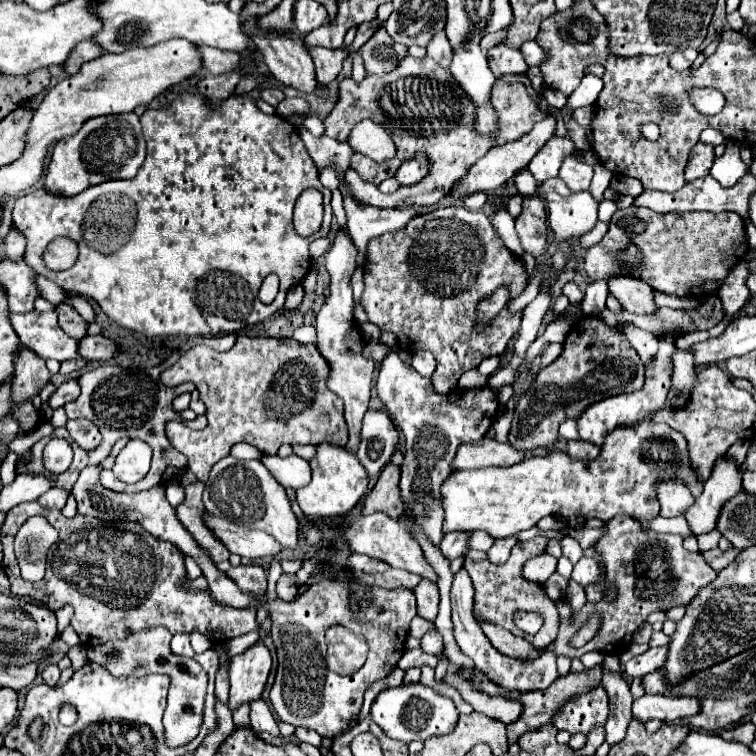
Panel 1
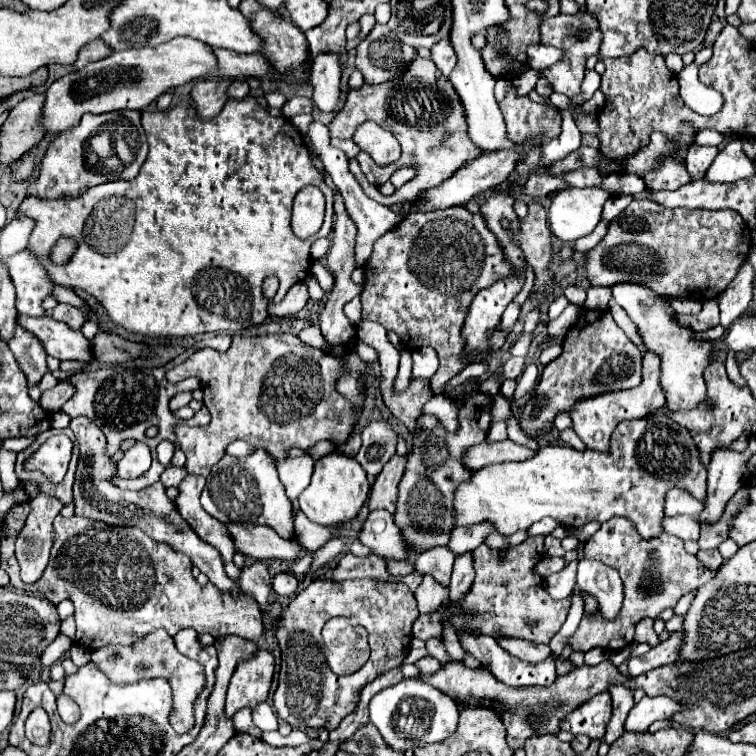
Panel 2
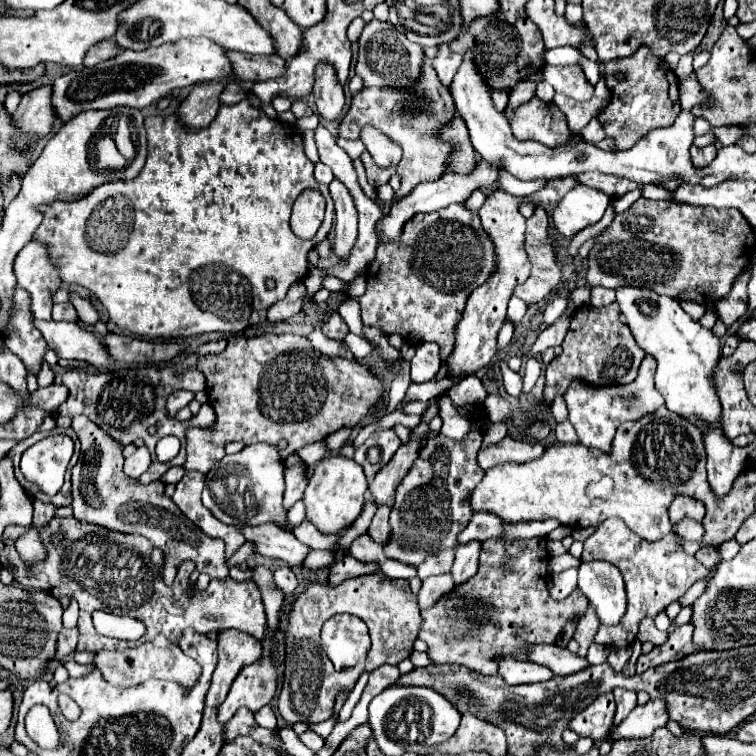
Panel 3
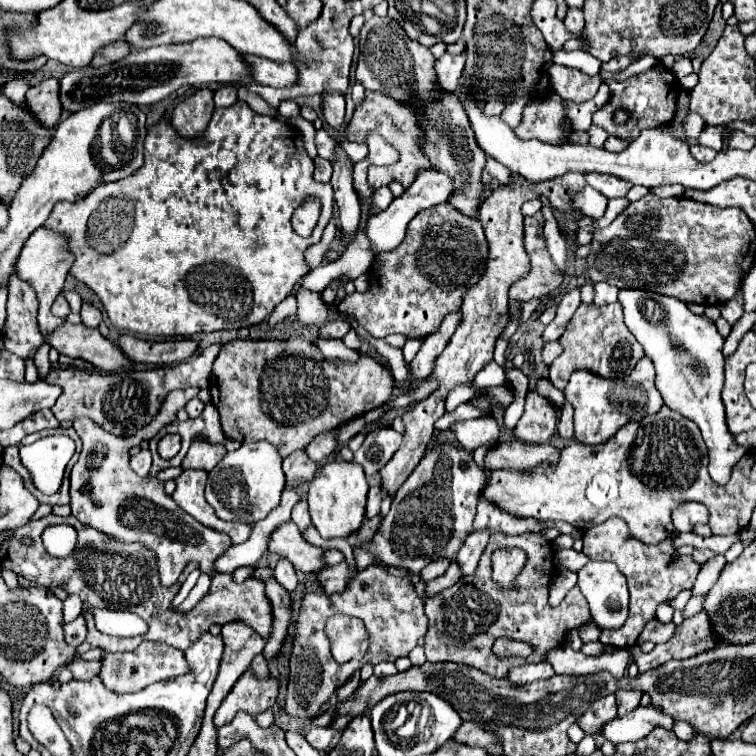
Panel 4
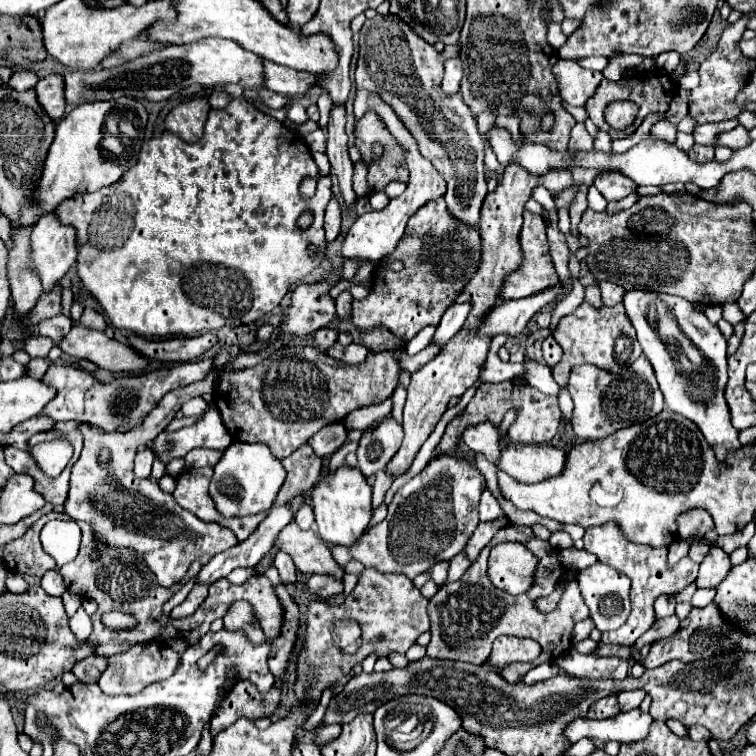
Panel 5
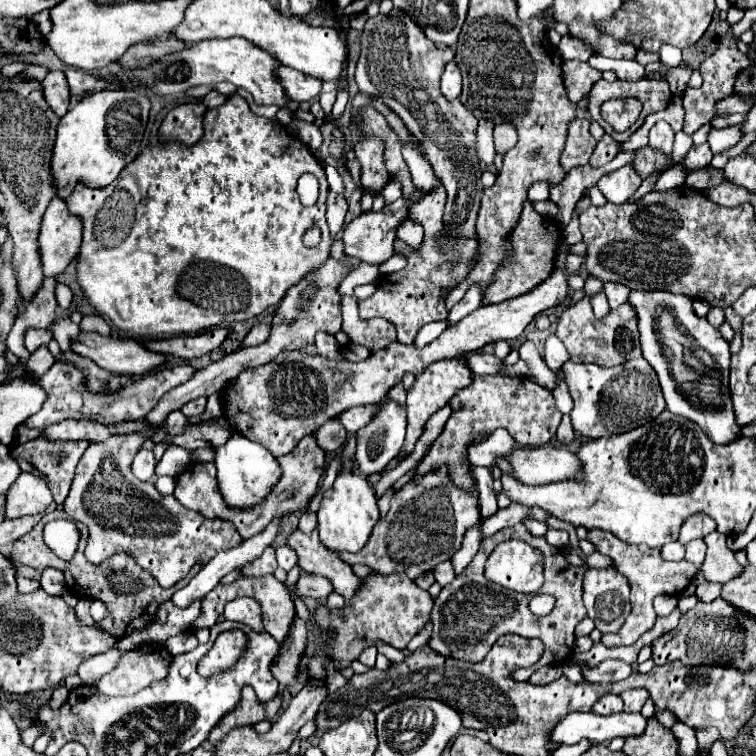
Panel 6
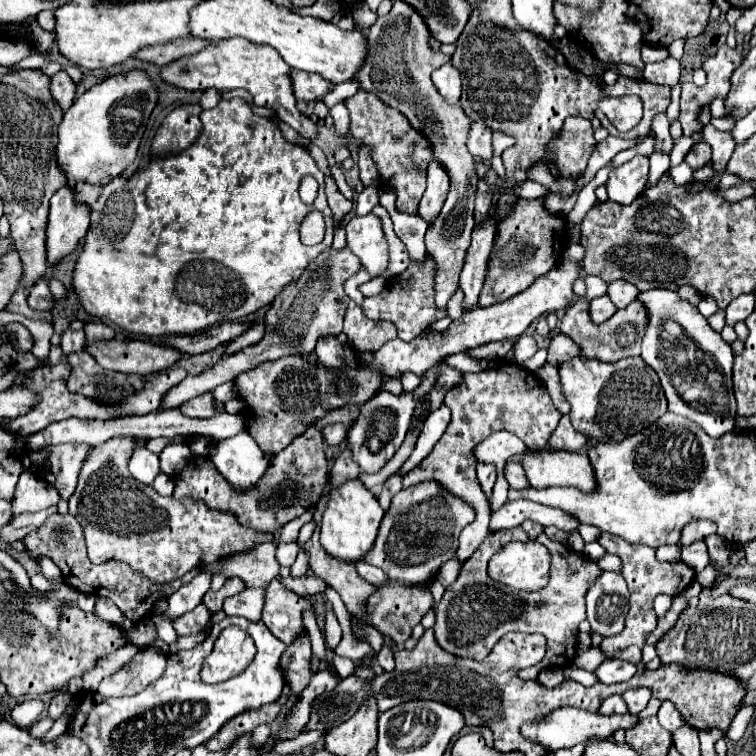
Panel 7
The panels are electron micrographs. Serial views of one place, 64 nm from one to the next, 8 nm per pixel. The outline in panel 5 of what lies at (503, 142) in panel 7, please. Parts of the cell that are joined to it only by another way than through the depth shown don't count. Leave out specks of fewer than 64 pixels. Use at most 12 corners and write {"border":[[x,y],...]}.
{"border":[[498,116],[496,124],[508,128],[514,142],[520,140],[518,120],[512,116]]}

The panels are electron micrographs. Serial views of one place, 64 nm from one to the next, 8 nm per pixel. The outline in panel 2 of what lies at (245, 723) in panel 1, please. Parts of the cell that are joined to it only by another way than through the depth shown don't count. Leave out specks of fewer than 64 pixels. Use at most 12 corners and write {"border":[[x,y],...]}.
{"border":[[250,708],[232,716],[236,734],[252,734],[260,738],[260,730],[252,722]]}

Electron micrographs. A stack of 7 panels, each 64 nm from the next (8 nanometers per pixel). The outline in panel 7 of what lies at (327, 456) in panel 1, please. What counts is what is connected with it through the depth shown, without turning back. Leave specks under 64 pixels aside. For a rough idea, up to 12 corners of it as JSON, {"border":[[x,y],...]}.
{"border":[[358,482],[330,492],[320,542],[354,564],[372,550],[384,510]]}

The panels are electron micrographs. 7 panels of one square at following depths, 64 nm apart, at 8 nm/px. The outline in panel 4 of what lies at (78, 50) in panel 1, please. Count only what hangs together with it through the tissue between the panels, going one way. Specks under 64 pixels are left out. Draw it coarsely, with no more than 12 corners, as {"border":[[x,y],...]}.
{"border":[[126,40],[104,48],[96,56],[92,66],[106,64],[126,58],[132,46]]}

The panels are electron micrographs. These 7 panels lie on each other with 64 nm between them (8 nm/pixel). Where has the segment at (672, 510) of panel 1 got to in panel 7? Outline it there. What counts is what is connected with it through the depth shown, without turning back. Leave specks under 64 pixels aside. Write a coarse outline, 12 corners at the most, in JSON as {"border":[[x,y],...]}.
{"border":[[694,520],[684,528],[680,544],[704,540],[716,532],[716,524]]}

